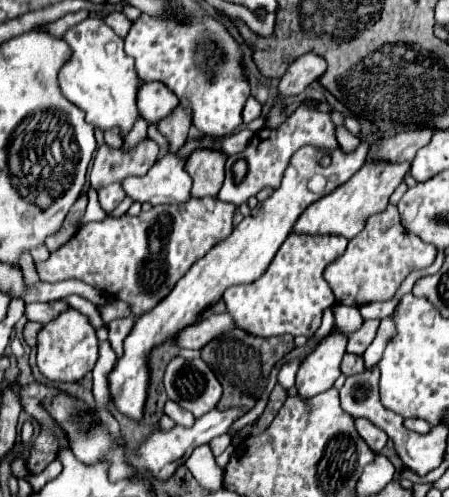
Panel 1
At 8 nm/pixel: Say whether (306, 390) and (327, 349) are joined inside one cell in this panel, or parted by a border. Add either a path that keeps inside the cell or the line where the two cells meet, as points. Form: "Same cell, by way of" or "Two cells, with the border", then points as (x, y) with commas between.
Same cell, by way of (313, 386)

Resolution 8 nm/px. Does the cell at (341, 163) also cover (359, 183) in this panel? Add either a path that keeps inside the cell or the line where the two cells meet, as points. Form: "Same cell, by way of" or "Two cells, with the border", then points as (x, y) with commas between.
Two cells, with the border (293, 229), (300, 214), (310, 204), (313, 204), (322, 196), (328, 195), (338, 186), (347, 182), (369, 159)

